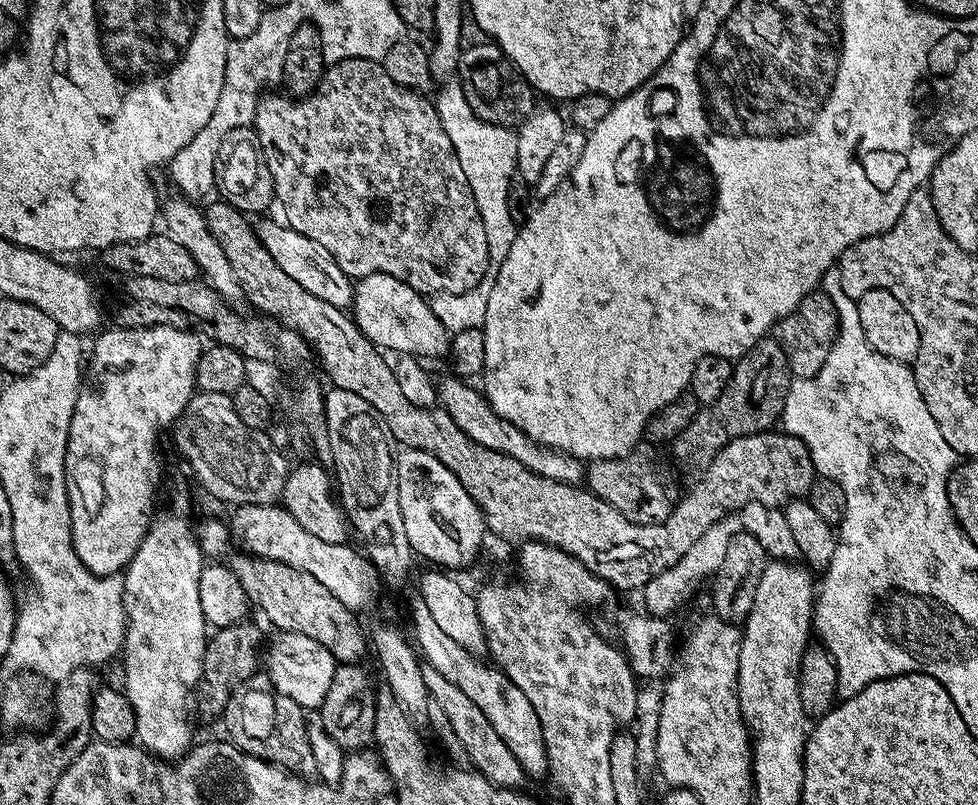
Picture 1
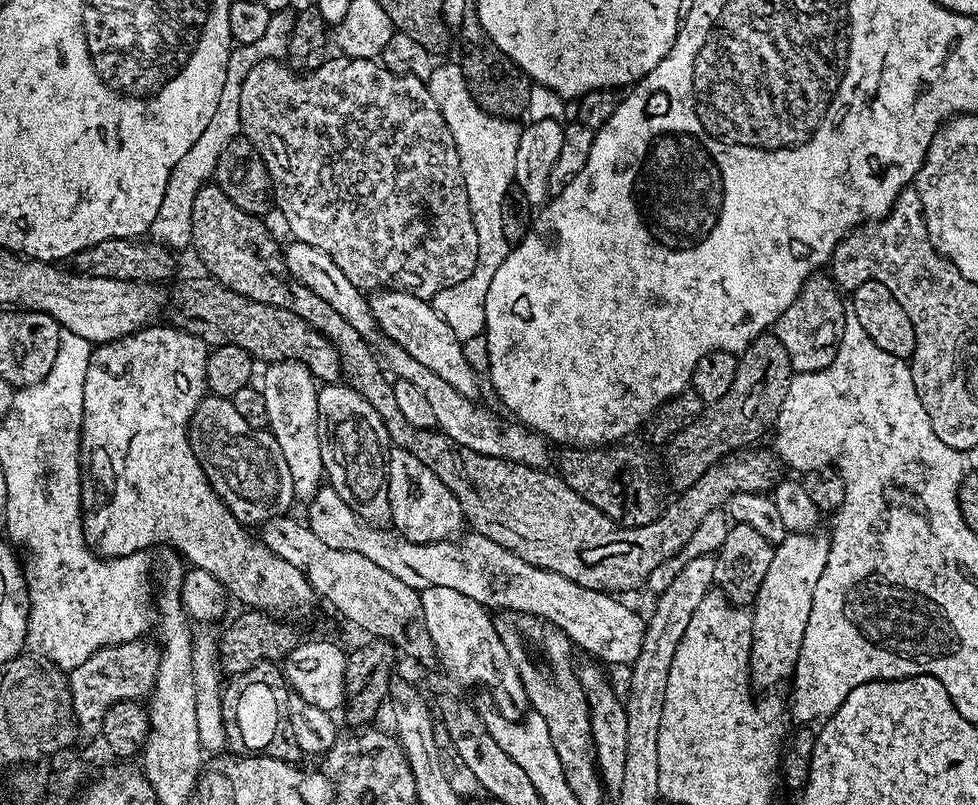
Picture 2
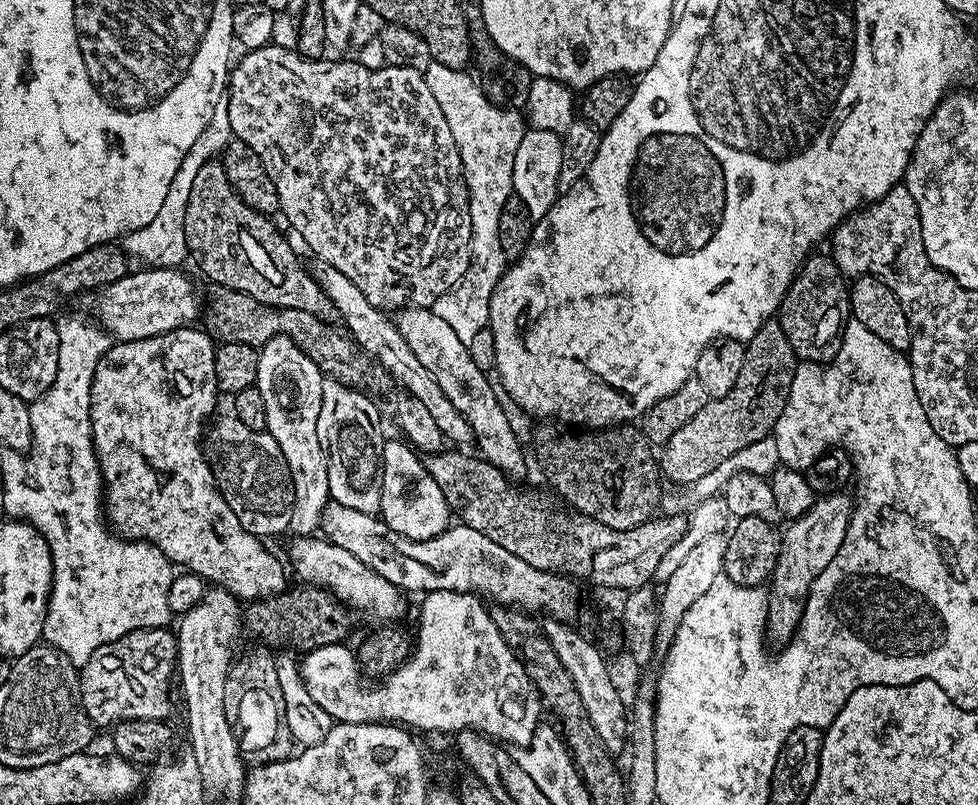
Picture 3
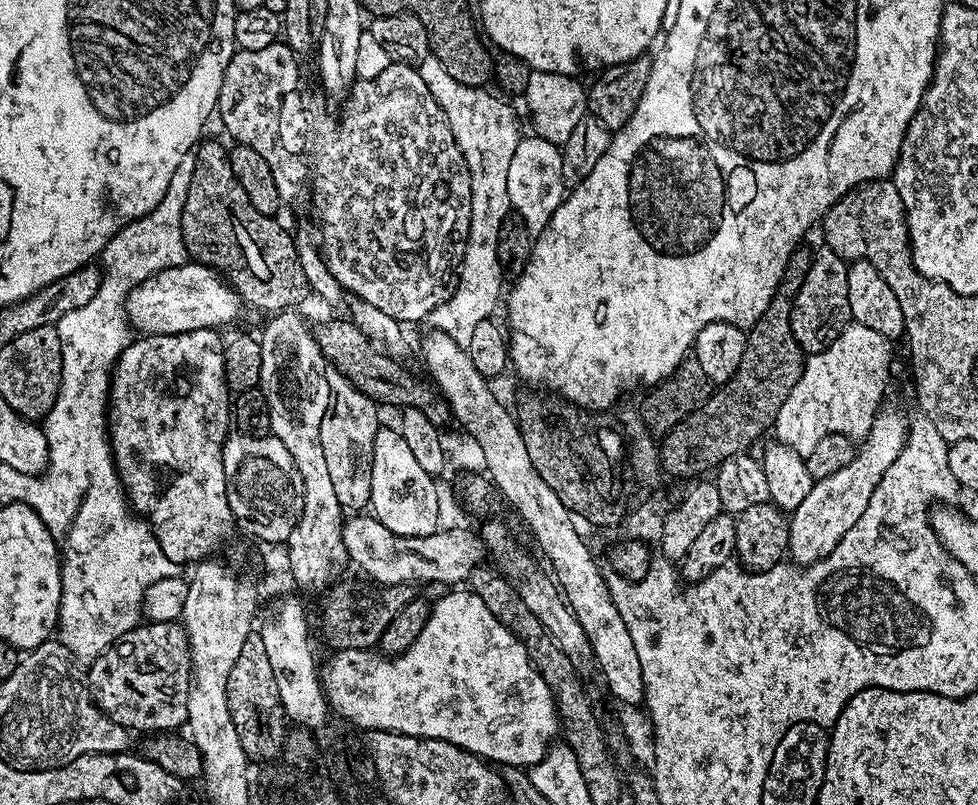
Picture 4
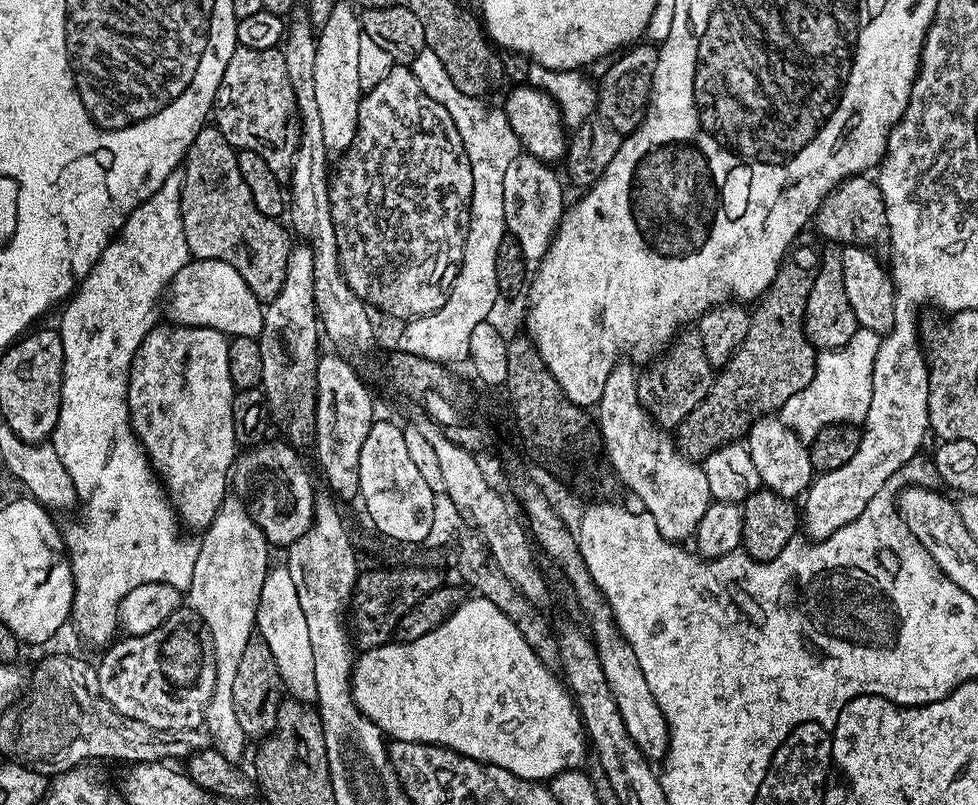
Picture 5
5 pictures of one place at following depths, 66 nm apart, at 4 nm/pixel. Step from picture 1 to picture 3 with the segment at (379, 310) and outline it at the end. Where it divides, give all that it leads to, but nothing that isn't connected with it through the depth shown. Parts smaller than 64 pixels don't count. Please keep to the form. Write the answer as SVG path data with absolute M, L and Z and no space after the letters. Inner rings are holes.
M405 306L395 313L394 319L402 338L406 338L406 346L410 346L410 350L414 350L414 354L418 354L418 362L422 362L422 366L426 366L426 370L430 370L434 382L438 382L438 386L442 386L442 394L446 394L446 398L450 398L450 402L454 402L454 410L458 410L458 414L462 414L462 418L466 418L474 437L475 447L480 447L478 449L479 455L483 459L489 460L499 472L504 473L509 478L517 478L516 476L522 475L524 472L524 452L520 449L520 440L516 437L516 432L512 429L512 424L508 421L503 406L500 405L501 397L498 395L497 389L494 384L494 389L492 389L492 384L488 381L489 373L479 369L474 364L467 343L458 338L448 322L438 318L438 314L432 312L431 308Z

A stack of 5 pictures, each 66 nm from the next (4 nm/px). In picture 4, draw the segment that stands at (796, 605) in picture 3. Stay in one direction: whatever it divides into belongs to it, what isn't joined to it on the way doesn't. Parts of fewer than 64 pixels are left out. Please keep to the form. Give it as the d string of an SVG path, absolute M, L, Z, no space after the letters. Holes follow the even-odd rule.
M881 411L868 436L863 437L854 462L845 466L830 478L822 478L813 483L810 494L790 513L788 521L787 555L797 565L807 566L826 558L838 546L838 542L866 514L870 498L877 495L884 476L892 472L892 463L899 458L908 441L909 421L903 420L896 412Z

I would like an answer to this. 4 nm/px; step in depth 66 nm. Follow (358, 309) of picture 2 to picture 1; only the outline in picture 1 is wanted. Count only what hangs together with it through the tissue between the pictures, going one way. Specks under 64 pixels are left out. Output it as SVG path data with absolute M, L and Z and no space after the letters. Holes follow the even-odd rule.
M264 220L261 224L255 225L256 237L260 239L262 246L266 246L266 250L270 250L270 258L274 258L279 268L287 276L294 278L294 282L298 282L302 290L310 290L314 298L322 298L322 302L330 302L330 306L338 306L345 310L351 309L353 281L328 253L326 246L318 246L318 242L306 238L306 234L289 228L287 223L277 220ZM448 374L436 384L436 395L439 407L454 418L458 430L462 430L474 442L486 446L492 450L498 450L502 454L510 454L510 458L518 458L522 466L526 466L534 474L542 474L542 478L554 478L554 482L563 484L583 485L586 480L585 461L577 456L571 456L565 452L559 452L556 448L547 448L544 444L534 442L518 426L506 422L488 404L488 398L479 387L471 388L471 383L465 382L455 374Z

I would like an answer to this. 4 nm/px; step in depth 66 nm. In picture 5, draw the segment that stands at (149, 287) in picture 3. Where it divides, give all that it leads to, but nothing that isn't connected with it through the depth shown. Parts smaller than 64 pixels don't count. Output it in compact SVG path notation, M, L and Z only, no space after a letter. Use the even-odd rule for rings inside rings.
M189 259L188 264L182 266L182 270L178 270L178 274L172 279L166 293L167 300L168 312L176 319L173 321L185 328L213 328L223 332L229 338L233 336L256 338L263 330L265 305L250 290L250 286L246 286L242 274L238 274L238 270L234 270L234 266L230 266L230 262Z

